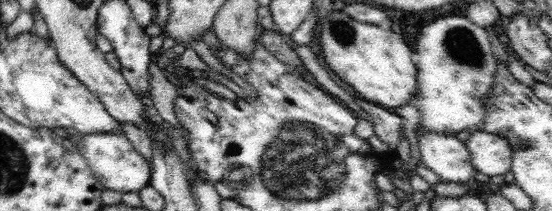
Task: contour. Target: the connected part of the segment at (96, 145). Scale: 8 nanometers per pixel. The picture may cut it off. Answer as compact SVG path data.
M121 130L119 132L91 132L91 134L78 134L76 145L79 152L86 159L91 172L107 190L121 193L139 192L150 184L151 164L135 150L131 141Z

